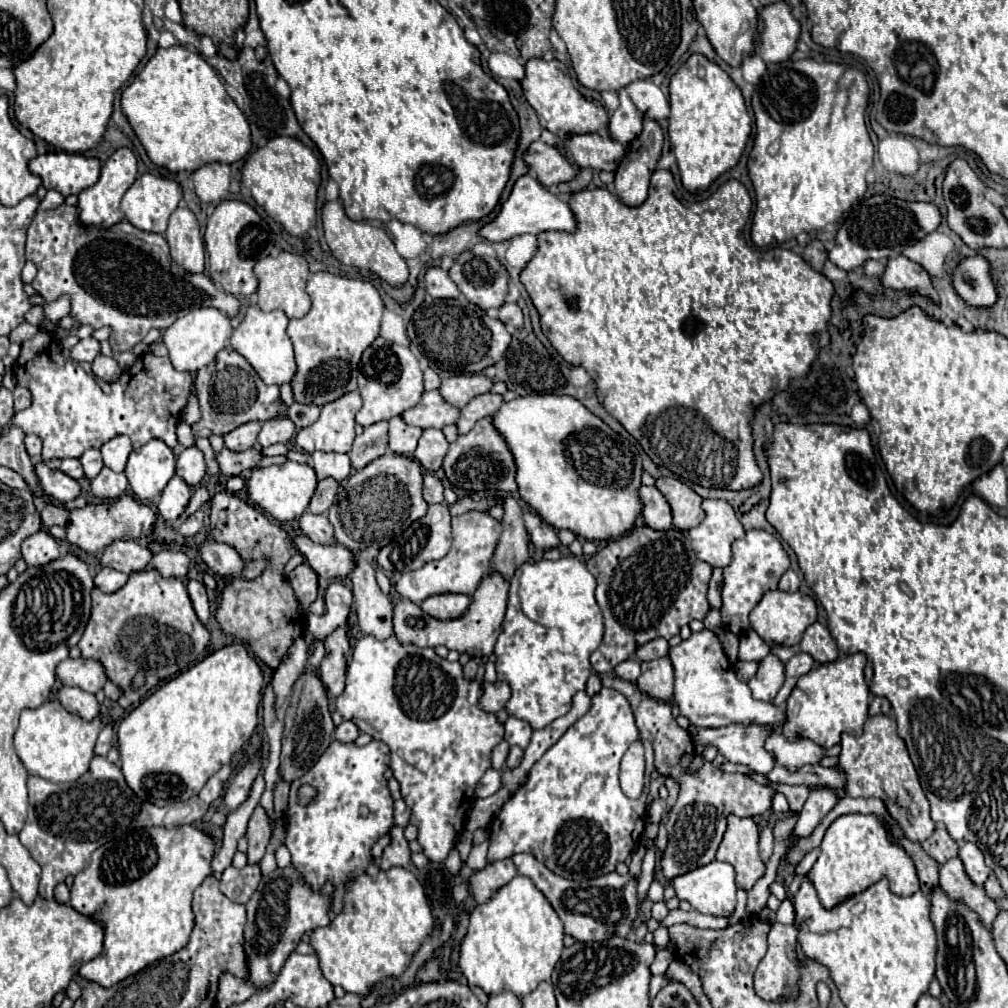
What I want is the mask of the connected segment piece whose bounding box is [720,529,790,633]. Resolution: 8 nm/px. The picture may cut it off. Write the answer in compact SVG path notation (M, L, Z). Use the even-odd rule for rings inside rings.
M752 529L744 535L744 539L734 541L732 553L734 553L734 561L724 569L724 591L722 591L724 605L720 611L722 611L722 623L730 631L744 633L748 631L750 611L768 589L778 587L778 581L784 575L784 571L790 567L790 561L786 551L782 549L782 543L774 535L758 529Z

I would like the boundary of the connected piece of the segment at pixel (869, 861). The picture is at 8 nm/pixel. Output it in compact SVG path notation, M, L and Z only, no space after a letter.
M874 815L838 817L828 827L820 845L820 857L810 869L810 873L806 875L806 879L810 879L810 883L818 891L818 897L824 909L834 909L836 905L850 899L852 895L866 891L870 885L874 885L882 877L890 881L890 889L896 895L912 895L920 891L918 875L910 855L902 847L892 845L888 841L882 823Z

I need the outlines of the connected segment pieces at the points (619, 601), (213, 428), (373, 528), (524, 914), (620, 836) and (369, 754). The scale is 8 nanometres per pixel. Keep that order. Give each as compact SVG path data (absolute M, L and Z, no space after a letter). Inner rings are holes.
M646 525L632 527L622 537L610 539L608 545L604 545L598 553L594 553L586 565L588 565L588 571L598 581L596 601L604 615L604 639L602 639L602 645L590 657L594 671L600 675L612 673L612 669L618 663L630 659L634 649L642 647L646 641L652 641L658 637L670 639L680 633L680 627L688 625L694 619L704 619L706 613L710 611L706 591L708 591L712 567L696 557L696 551L692 549L690 541L684 537L682 531L676 531L676 529L654 531Z
M222 349L216 359L202 367L194 379L196 397L200 403L200 421L192 425L192 435L210 437L210 435L226 435L236 427L250 421L268 421L276 413L284 411L280 401L280 391L276 385L266 385L252 365L236 351Z
M386 453L346 479L338 503L328 511L328 519L338 543L352 551L366 551L368 547L380 549L382 545L388 545L396 533L426 515L426 507L428 503L422 497L422 469L418 461L406 455Z
M514 877L506 887L498 889L496 895L482 905L476 905L470 913L470 927L468 933L460 945L460 971L466 975L470 987L480 987L486 995L498 995L502 991L510 991L516 997L520 997L520 983L522 973L534 973L534 983L542 983L550 979L550 973L554 965L560 959L560 953L564 949L564 925L552 905L546 901L546 897L536 889L536 885L528 877Z
M602 689L592 697L592 707L586 715L582 715L560 739L554 743L544 757L530 769L526 785L520 785L518 791L502 805L496 815L496 823L492 819L490 833L490 849L488 861L508 859L514 853L530 853L538 861L542 861L550 871L564 879L586 881L614 871L618 861L624 861L636 847L646 827L646 795L650 773L654 771L654 753L650 741L642 741L646 749L646 785L640 799L628 799L618 785L620 761L630 743L638 741L640 733L634 723L632 709L626 697L614 689Z
M334 739L322 757L292 783L284 845L292 855L292 865L302 873L312 891L320 891L326 881L334 887L344 887L372 865L372 843L394 825L394 799L384 779L388 765L390 749L382 741L370 741L358 747L356 743L340 743ZM304 783L318 789L316 799L306 807L298 803L298 789Z

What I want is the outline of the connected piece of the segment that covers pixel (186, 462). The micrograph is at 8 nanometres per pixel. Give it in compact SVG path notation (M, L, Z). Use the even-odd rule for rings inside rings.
M196 447L184 449L176 459L176 475L186 481L186 485L198 485L206 475L204 455Z

